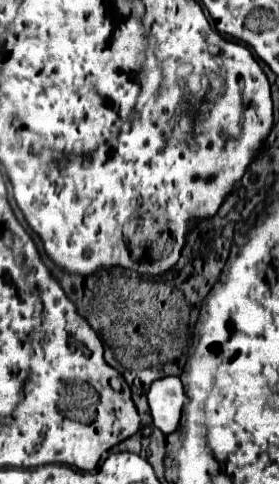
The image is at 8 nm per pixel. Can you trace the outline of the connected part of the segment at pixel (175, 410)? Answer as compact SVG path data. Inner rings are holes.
M176 376L160 378L150 386L148 404L152 420L164 434L172 434L178 430L184 402L186 402L184 386Z

